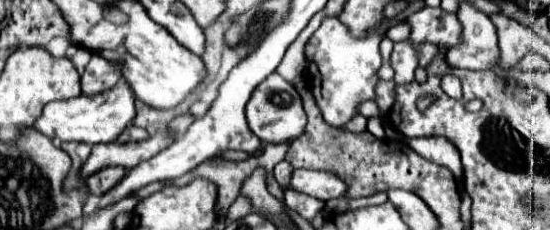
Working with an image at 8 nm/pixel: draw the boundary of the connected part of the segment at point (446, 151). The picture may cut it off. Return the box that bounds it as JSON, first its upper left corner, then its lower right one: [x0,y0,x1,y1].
[407,138,463,180]

